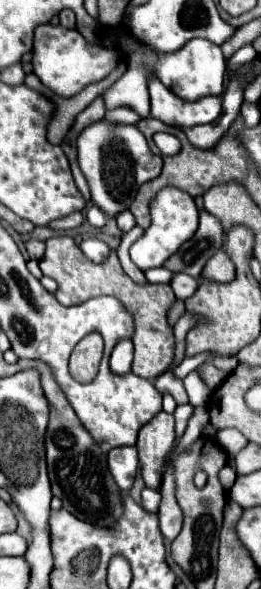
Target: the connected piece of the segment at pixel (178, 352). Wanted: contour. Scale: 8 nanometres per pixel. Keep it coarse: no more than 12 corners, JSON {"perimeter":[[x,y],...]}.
{"perimeter":[[186,311],[173,327],[175,357],[173,371],[185,358],[186,335],[201,317]]}

